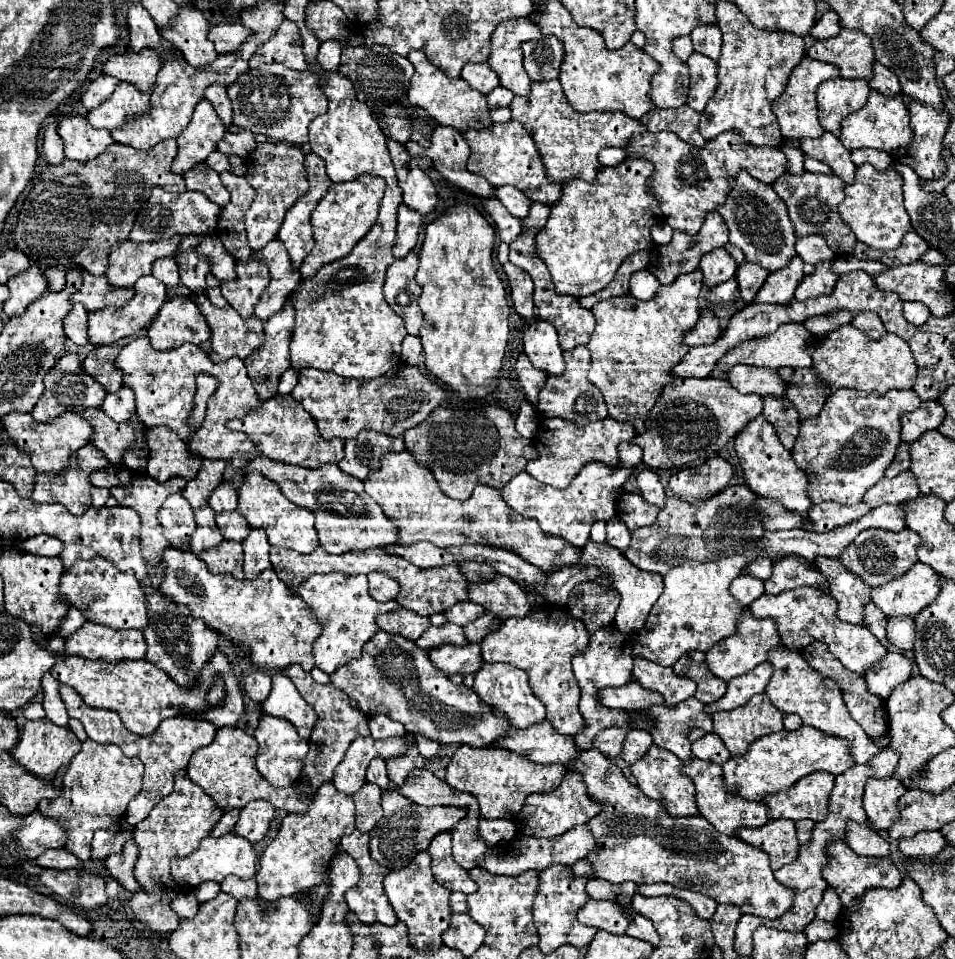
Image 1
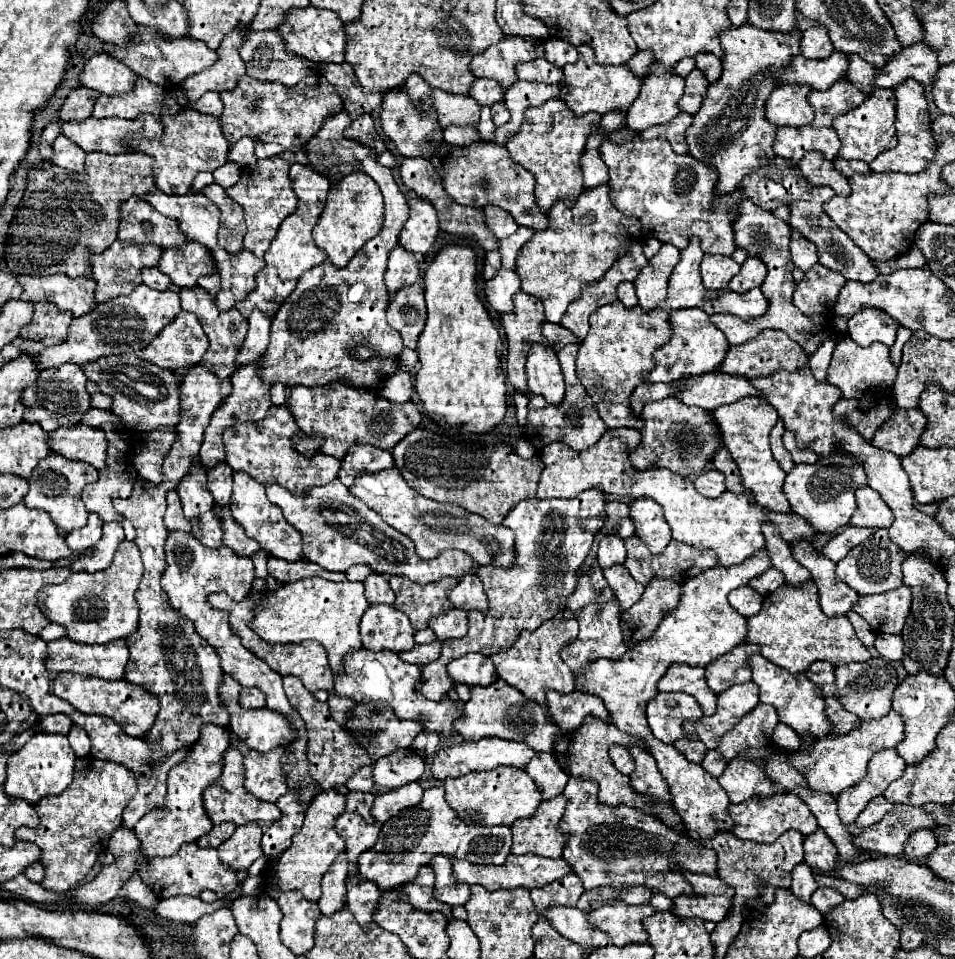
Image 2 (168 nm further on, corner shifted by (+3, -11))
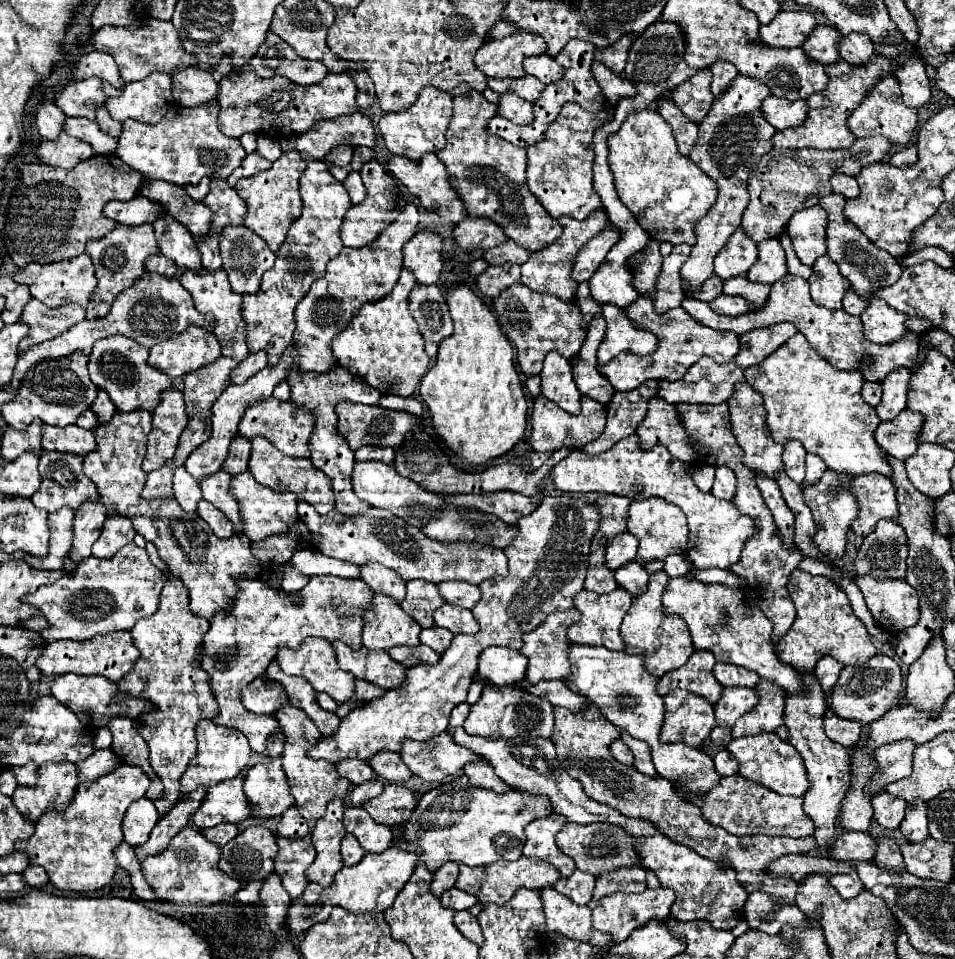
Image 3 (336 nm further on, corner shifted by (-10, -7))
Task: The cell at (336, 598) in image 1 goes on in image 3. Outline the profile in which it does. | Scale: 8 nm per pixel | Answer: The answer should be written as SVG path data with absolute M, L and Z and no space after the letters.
M311 576L309 584L301 588L297 596L301 600L299 604L289 598L289 592L275 590L263 580L239 580L239 594L233 602L233 610L227 614L217 614L211 620L211 628L205 636L203 668L207 668L211 676L211 686L219 704L215 724L241 730L255 752L267 750L269 738L279 732L279 724L275 716L253 714L241 704L243 682L253 680L251 674L265 670L279 648L297 648L307 636L321 636L331 642L339 640L349 648L359 650L363 646L363 616L371 608L375 594L359 578L349 580L339 576Z

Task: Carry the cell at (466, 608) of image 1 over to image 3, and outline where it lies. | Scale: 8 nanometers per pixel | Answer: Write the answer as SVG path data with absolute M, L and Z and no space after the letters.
M443 604L433 612L433 620L437 626L447 628L453 634L475 634L479 632L479 624L475 622L471 610L459 608L455 604Z

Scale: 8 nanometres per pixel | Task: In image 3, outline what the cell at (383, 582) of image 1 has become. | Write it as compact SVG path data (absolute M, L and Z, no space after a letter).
M365 564L361 566L361 578L369 584L369 588L373 588L373 592L381 592L395 602L403 602L405 582L395 570L379 564Z

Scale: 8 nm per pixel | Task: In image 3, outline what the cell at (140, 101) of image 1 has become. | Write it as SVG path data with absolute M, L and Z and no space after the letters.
M155 72L155 76L127 82L123 94L119 98L109 98L105 102L105 108L109 110L111 118L119 122L133 118L143 124L157 124L173 104L171 88L171 76Z

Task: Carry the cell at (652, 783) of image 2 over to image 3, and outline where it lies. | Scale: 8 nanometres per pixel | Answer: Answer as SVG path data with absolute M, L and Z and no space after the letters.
M621 732L621 740L631 748L633 756L635 756L635 768L647 776L653 776L653 778L659 778L655 766L653 766L653 760L651 760L651 748L647 742L643 740L635 740L631 734L627 732Z

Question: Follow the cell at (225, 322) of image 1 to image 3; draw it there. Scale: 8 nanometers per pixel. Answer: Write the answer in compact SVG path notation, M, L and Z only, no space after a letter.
M203 270L203 272L199 272L199 276L195 276L193 272L183 272L181 284L191 292L191 296L195 300L195 308L201 314L211 314L215 318L213 334L219 338L223 356L229 356L229 358L241 362L249 354L249 350L247 350L247 334L245 334L247 328L245 328L245 320L243 320L243 314L241 314L241 302L243 300L241 300L239 294L231 292L227 274L223 270L219 270L215 274Z

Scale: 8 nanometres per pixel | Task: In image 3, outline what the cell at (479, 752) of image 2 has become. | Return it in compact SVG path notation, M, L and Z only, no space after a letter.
M447 732L427 742L407 740L399 754L411 772L427 782L441 782L443 778L457 774L465 764L483 760L479 754L453 742Z

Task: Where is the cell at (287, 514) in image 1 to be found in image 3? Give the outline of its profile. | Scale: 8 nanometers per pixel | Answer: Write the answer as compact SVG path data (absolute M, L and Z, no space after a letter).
M249 472L233 476L231 490L239 500L239 510L245 522L245 534L249 536L249 540L255 542L273 534L287 534L291 528L297 526L297 498L293 492L277 492L267 486L261 486Z

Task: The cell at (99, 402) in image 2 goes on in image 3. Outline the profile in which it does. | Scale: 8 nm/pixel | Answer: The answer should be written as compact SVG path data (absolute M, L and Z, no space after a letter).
M99 390L95 404L91 404L91 410L95 410L95 414L99 416L99 424L101 424L101 422L109 422L113 418L113 414L117 412L117 406L113 404L113 400L107 396L105 390Z

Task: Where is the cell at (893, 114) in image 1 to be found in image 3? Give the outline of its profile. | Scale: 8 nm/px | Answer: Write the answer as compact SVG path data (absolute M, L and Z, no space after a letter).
M885 76L879 80L879 84L873 88L871 94L865 96L863 104L849 116L847 120L849 130L857 138L867 138L867 136L885 136L893 148L903 148L909 144L913 138L913 130L917 126L917 110L907 108L901 100L901 90L899 82L895 76Z

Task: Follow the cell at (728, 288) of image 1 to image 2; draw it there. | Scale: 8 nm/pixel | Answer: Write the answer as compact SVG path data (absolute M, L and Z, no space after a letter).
M686 308L686 310L674 310L670 314L670 328L674 328L672 338L668 344L658 348L654 352L654 370L650 370L650 376L646 376L646 382L674 382L682 376L696 376L706 374L722 364L730 344L726 336L710 322L710 316L700 308Z

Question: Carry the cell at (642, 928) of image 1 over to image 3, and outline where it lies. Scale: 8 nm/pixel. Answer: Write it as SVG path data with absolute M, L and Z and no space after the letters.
M647 888L645 892L637 892L637 894L617 892L617 894L605 896L593 908L593 928L599 932L611 934L615 942L623 942L635 928L645 926L649 920L659 920L659 922L667 920L673 900L675 900L675 894L669 888L653 888L653 890Z

